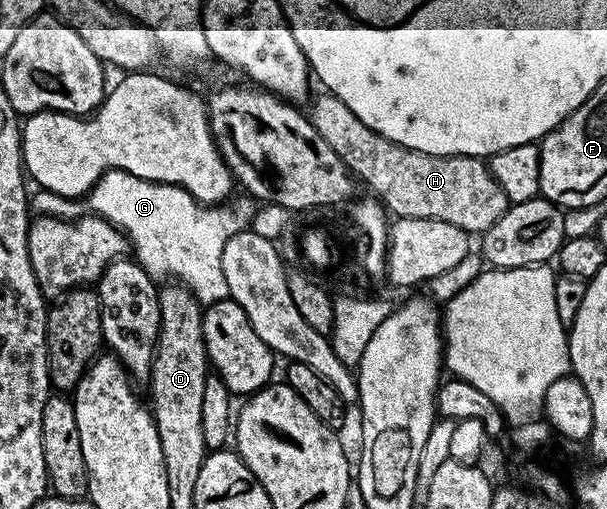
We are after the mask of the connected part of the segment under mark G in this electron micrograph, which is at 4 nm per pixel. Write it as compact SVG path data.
M108 170L84 196L86 210L100 218L107 218L126 235L132 247L133 257L155 280L177 280L203 304L224 302L230 298L228 280L224 280L224 244L241 230L253 227L259 201L249 196L231 197L217 204L196 201L183 186L167 182L149 182L140 176L132 176L123 170Z

